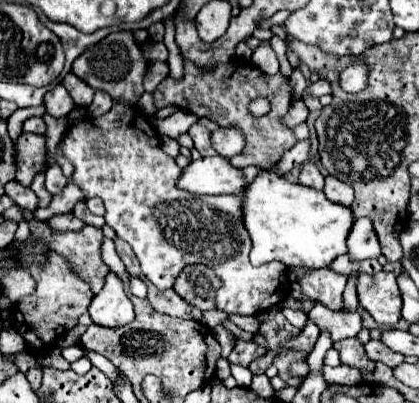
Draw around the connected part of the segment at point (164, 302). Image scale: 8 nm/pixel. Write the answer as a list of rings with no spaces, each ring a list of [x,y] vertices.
[[[149,281],[146,282],[148,286],[147,300],[155,311],[173,315],[173,317],[183,317],[183,319],[195,319],[201,321],[201,311],[197,311],[197,307],[189,307],[189,303],[185,303],[181,297],[175,295],[173,289],[169,291],[153,291],[155,287]]]

